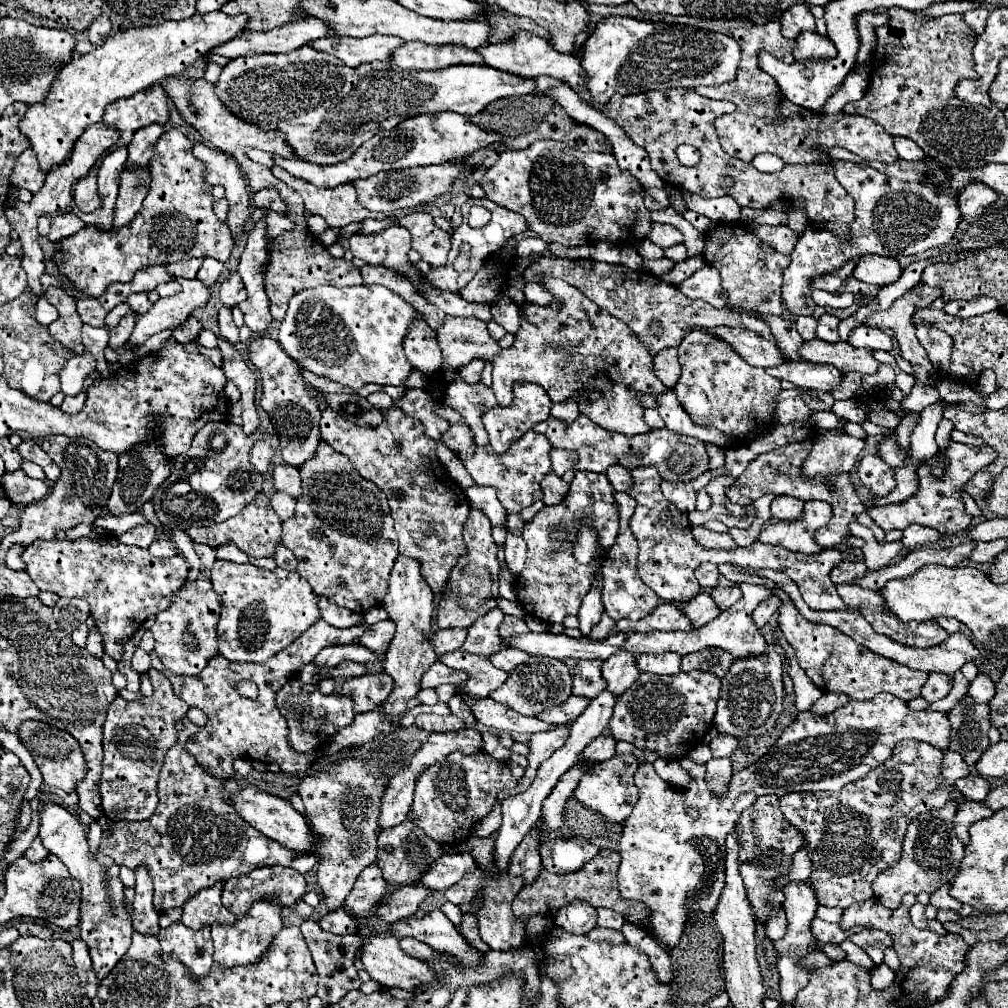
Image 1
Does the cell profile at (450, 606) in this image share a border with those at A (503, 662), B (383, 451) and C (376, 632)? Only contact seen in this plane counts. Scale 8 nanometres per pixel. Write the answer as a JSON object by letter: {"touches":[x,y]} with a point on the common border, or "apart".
{"A":"apart","B":{"touches":[460,554]},"C":"apart"}

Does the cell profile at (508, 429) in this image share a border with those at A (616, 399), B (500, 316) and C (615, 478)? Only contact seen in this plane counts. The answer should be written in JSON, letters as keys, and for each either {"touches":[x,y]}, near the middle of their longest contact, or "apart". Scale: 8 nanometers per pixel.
{"A":{"touches":[527,382]},"B":"apart","C":"apart"}

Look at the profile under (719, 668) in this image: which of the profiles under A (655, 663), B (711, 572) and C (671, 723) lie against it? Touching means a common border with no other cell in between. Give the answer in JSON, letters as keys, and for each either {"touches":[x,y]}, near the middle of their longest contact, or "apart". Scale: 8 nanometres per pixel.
{"A":{"touches":[681,663]},"B":"apart","C":{"touches":[702,670]}}

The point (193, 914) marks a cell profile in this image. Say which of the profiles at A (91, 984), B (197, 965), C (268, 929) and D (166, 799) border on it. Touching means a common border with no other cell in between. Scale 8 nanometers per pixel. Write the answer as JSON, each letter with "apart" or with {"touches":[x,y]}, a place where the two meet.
{"A":"apart","B":{"touches":[192,928]},"C":{"touches":[224,924]},"D":{"touches":[201,890]}}

